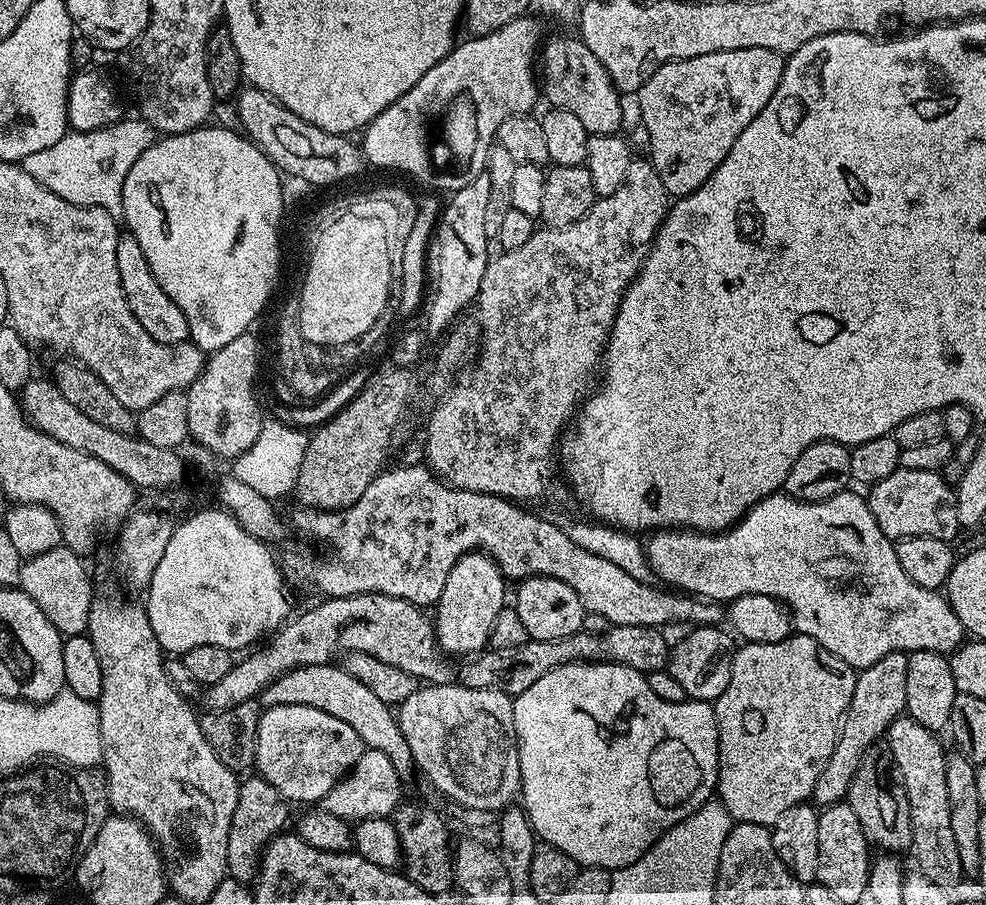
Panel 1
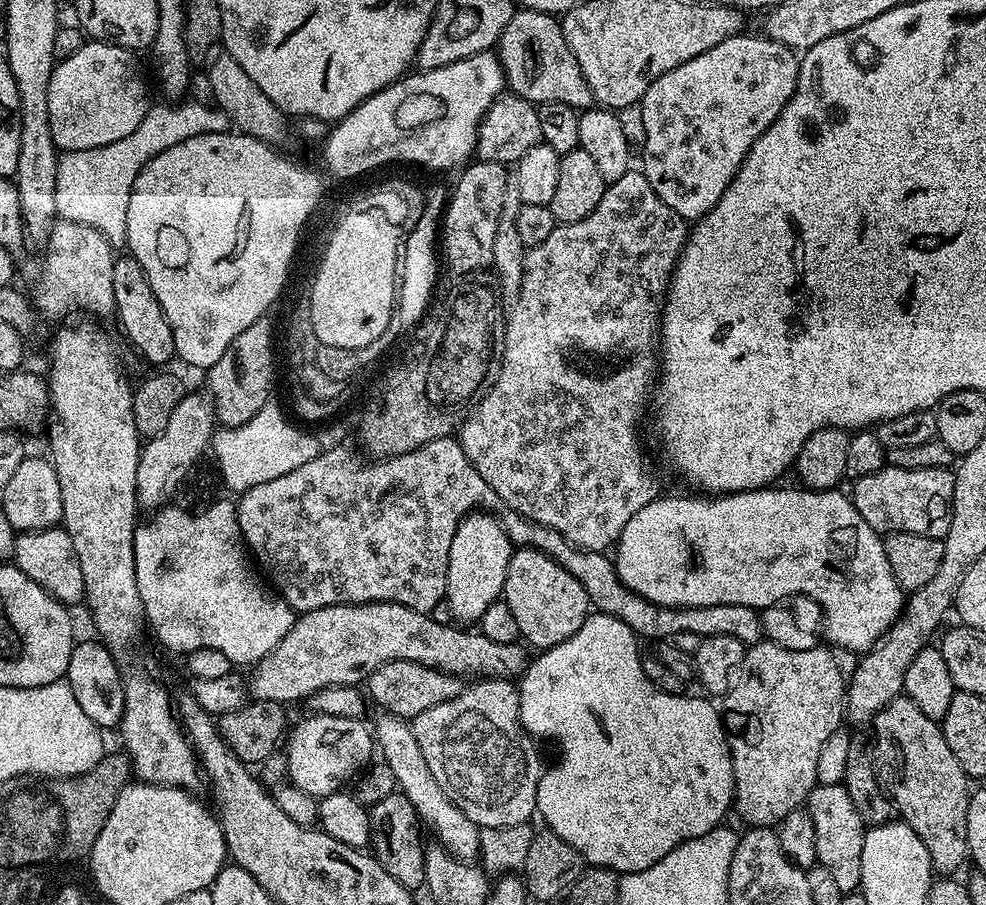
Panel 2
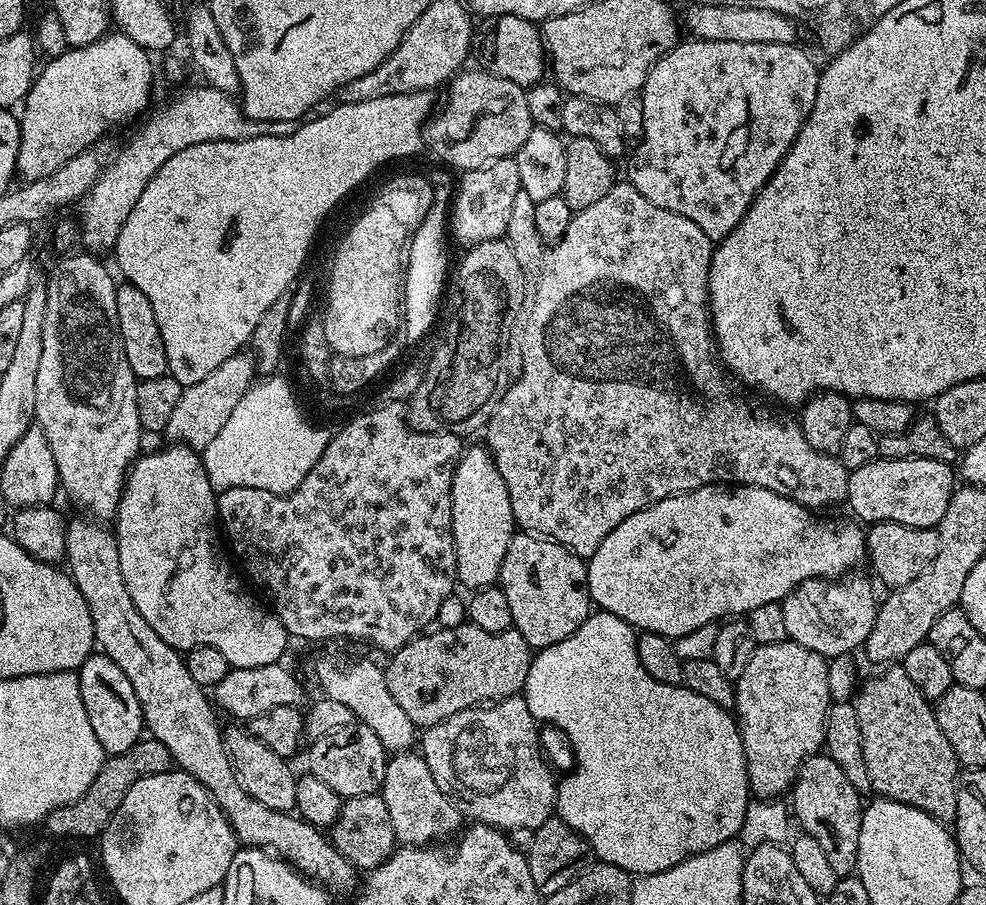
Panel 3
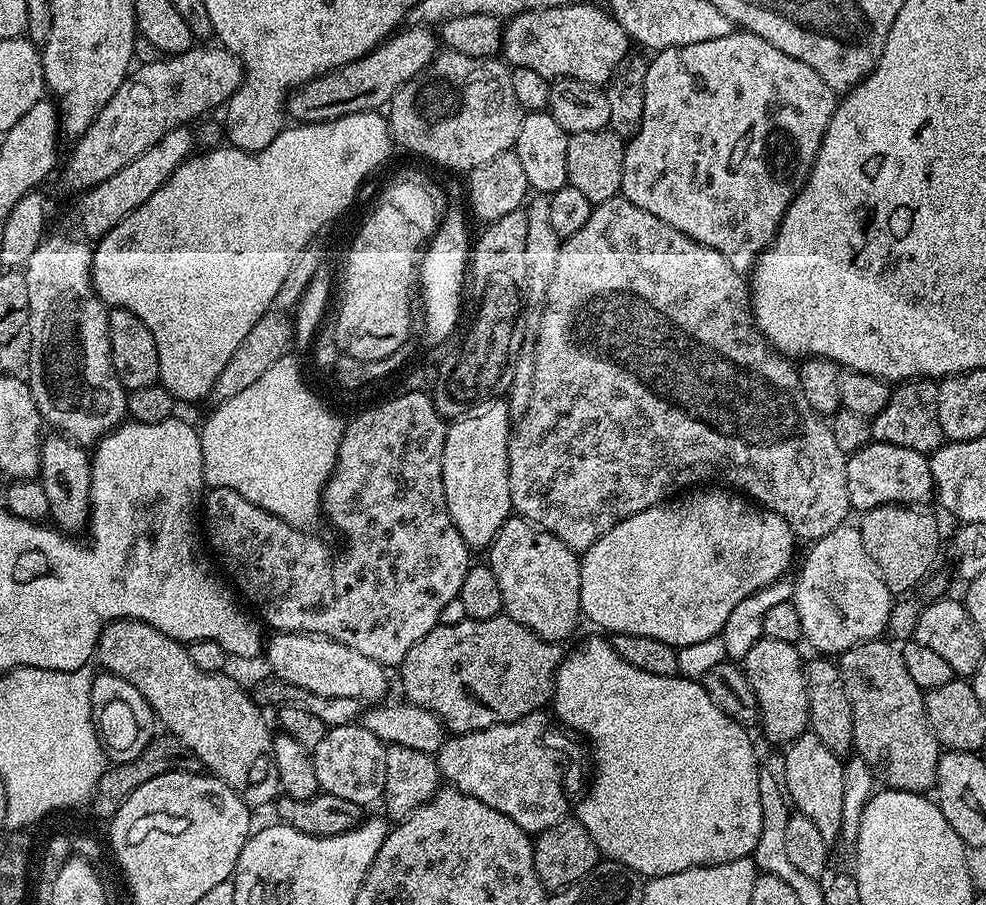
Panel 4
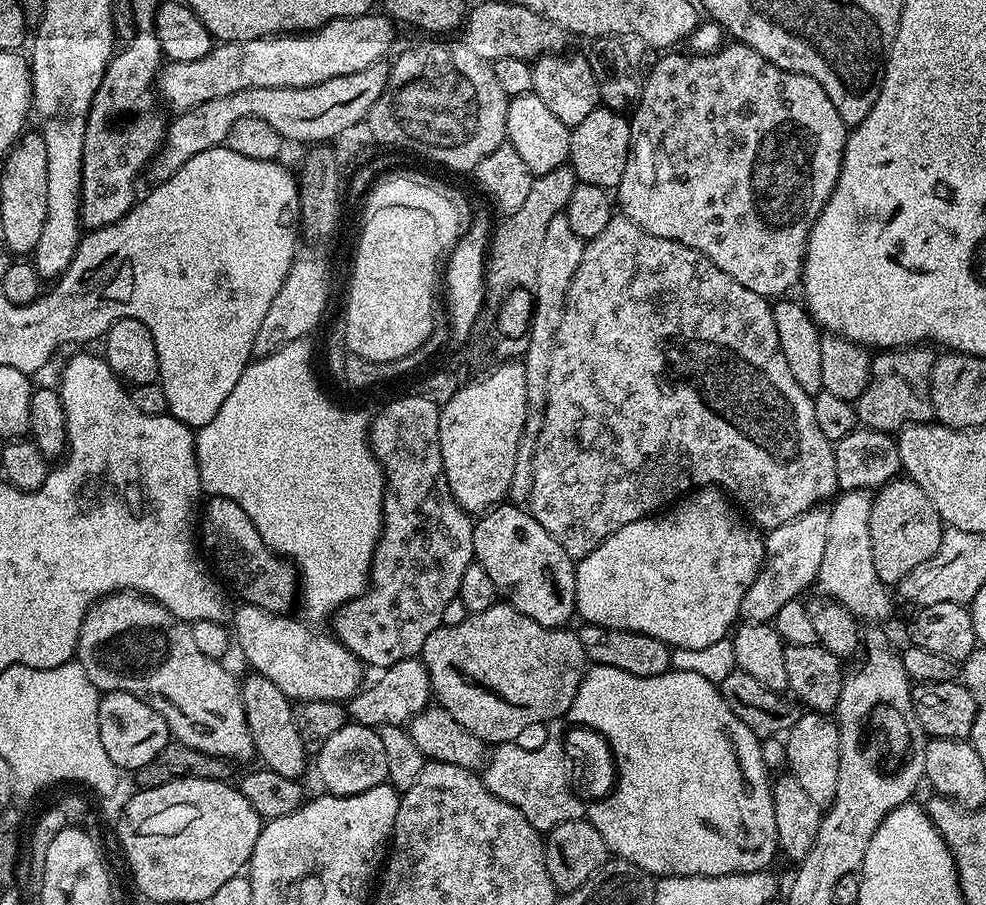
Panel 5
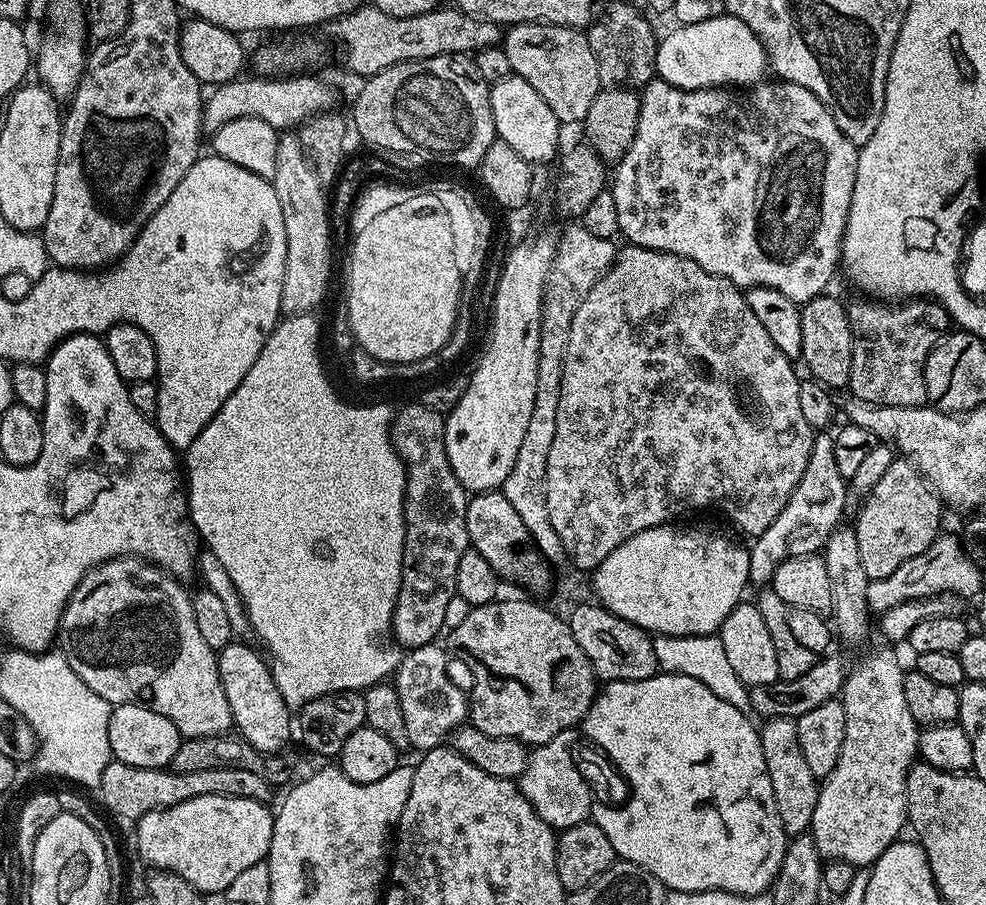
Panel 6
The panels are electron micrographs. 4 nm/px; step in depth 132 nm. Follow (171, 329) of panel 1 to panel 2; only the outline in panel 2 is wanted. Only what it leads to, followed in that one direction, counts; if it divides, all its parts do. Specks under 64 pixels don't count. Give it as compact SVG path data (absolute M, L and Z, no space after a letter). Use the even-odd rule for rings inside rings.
M130 254L117 255L114 262L114 306L115 319L120 319L121 330L128 335L129 342L136 347L136 352L142 359L156 364L152 366L168 366L171 365L168 364L171 360L177 359L170 322L166 322L162 306L158 306L158 298L154 290L150 290L146 270L142 270L142 266L138 266L138 262Z

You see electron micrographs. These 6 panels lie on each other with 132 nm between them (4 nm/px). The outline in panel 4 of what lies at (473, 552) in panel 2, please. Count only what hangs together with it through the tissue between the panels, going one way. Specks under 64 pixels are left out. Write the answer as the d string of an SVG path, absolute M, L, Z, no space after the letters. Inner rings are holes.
M503 399L448 424L442 450L442 486L450 518L469 549L487 549L498 530L502 530L504 521L513 515L508 477L508 438L512 429Z

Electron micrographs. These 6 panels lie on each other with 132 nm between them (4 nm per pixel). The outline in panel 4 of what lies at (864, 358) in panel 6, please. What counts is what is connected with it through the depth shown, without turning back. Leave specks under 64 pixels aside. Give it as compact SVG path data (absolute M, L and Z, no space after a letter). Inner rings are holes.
M913 378L897 383L892 388L890 402L877 416L871 417L872 439L878 444L906 446L925 454L938 451L946 443L942 422L938 422L937 381L932 378Z

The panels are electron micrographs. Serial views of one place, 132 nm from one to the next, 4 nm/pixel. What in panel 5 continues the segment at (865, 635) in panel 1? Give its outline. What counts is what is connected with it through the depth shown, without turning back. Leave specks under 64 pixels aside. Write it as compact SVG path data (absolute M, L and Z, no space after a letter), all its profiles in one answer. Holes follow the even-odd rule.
M715 486L697 488L683 498L677 499L667 510L661 511L659 514L644 516L638 522L630 522L626 526L622 526L622 530L610 534L610 538L606 538L606 542L602 542L588 556L583 556L578 561L576 564L576 611L579 619L585 624L597 624L603 628L617 628L646 634L650 638L658 638L671 649L702 650L702 646L710 646L713 642L723 640L733 631L740 615L742 598L759 574L763 564L764 536L737 511L733 501L721 489Z

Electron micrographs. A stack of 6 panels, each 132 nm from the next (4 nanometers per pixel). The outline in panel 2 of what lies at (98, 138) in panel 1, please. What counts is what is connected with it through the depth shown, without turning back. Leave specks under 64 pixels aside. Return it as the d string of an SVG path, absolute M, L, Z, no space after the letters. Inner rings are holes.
M193 98L183 102L153 103L146 118L126 138L110 142L110 146L98 146L94 150L65 152L56 161L58 178L54 190L56 215L59 219L78 222L93 228L106 238L113 249L120 250L126 244L126 210L130 210L130 194L138 174L162 150L186 142L198 134L214 134L229 131L228 116L219 108L200 105ZM184 103L185 104L180 104Z

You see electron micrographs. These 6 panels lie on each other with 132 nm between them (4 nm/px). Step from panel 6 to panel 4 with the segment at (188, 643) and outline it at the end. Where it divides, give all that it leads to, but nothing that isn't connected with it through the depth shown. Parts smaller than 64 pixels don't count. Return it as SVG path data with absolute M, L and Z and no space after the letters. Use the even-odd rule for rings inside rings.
M114 620L110 624L104 626L104 631L100 633L100 641L96 644L96 656L100 660L100 668L105 672L113 672L118 678L128 680L136 687L138 694L142 694L142 698L146 698L146 702L150 705L153 713L161 725L164 724L171 735L180 739L191 752L200 759L201 765L211 775L220 777L224 780L234 791L244 799L244 803L248 805L249 809L257 810L263 804L271 805L273 801L281 795L280 783L278 782L278 766L274 766L274 746L272 745L272 738L274 735L273 729L268 729L268 720L260 713L260 708L254 701L248 697L248 692L235 680L234 677L228 676L224 672L203 672L198 670L198 666L194 666L194 662L190 662L190 654L187 647L181 641L170 638L166 634L162 634L162 630L158 630L154 626L150 626L141 620Z

